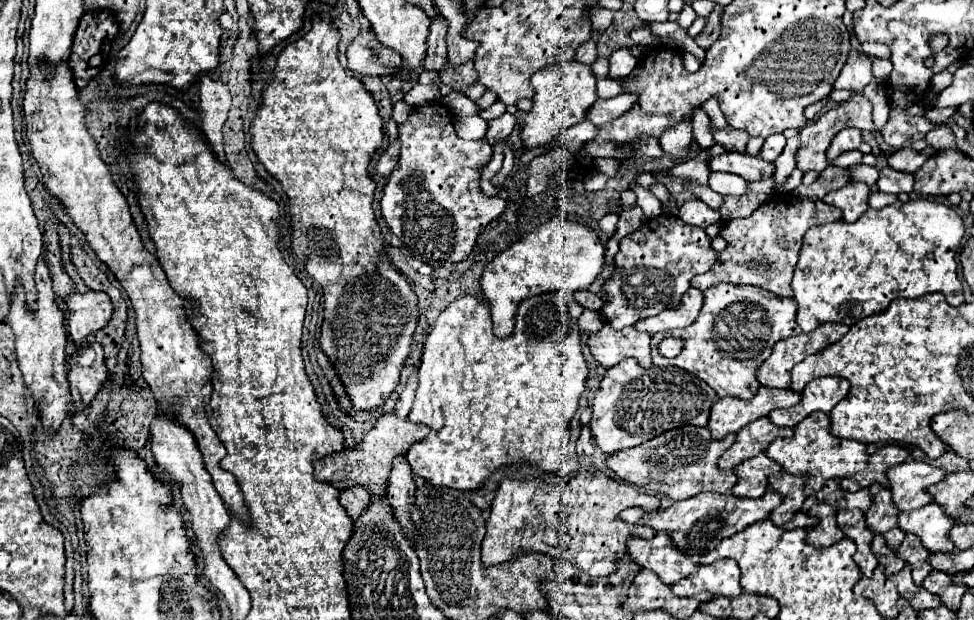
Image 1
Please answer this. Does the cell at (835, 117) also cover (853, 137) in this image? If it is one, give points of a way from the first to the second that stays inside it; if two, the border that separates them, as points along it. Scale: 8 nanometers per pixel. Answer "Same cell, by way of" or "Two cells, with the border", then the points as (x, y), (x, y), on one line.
Two cells, with the border (831, 163), (826, 158), (826, 150), (836, 137), (836, 134), (840, 130), (849, 127), (859, 128), (863, 131)

